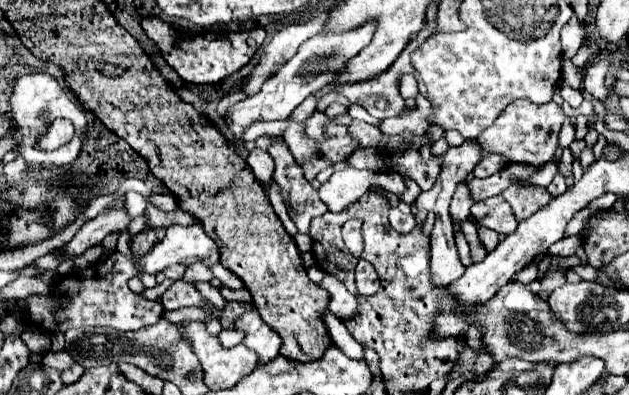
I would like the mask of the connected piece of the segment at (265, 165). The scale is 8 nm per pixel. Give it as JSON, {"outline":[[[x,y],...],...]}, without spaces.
{"outline":[[[253,149],[247,157],[247,165],[253,169],[255,177],[261,181],[261,183],[269,183],[271,177],[273,177],[273,159],[267,151],[263,149]]]}

